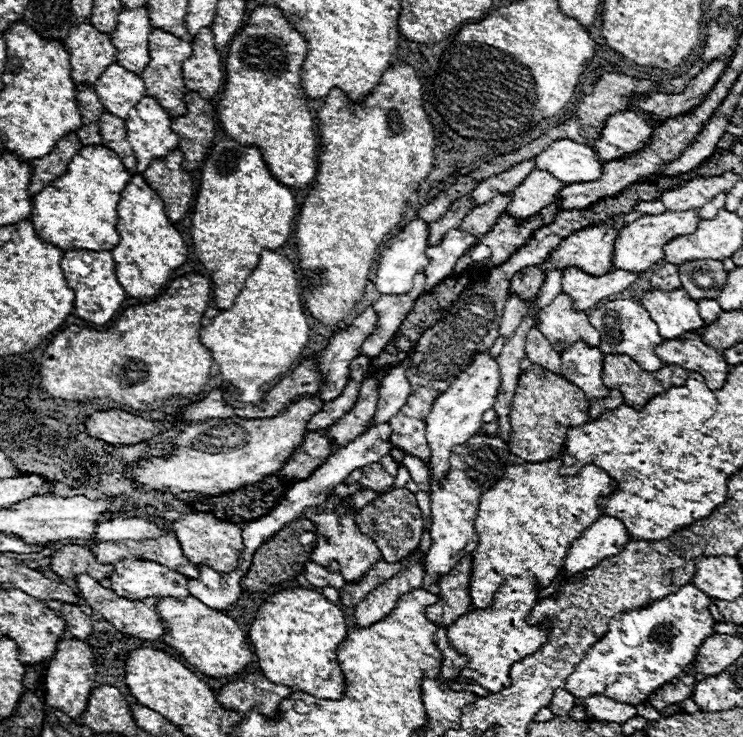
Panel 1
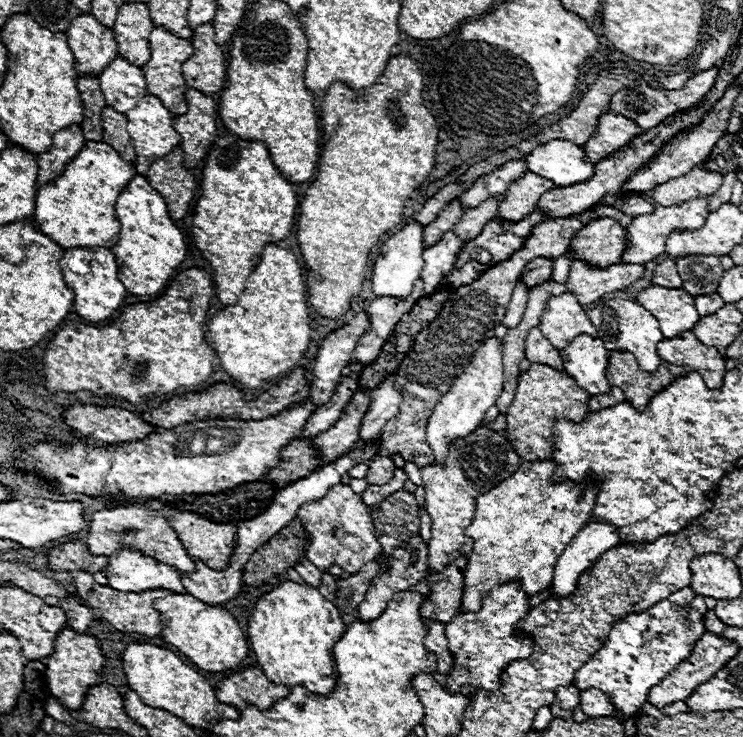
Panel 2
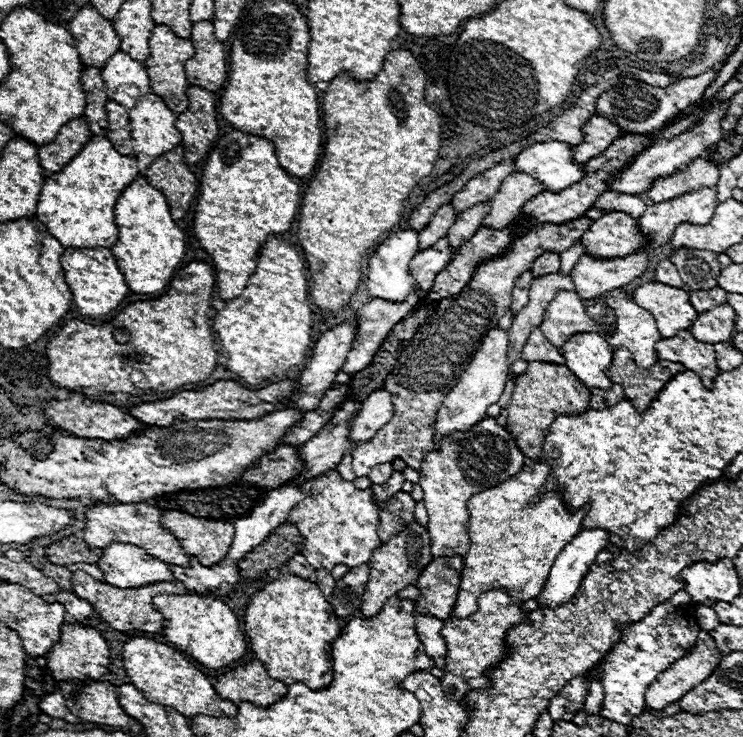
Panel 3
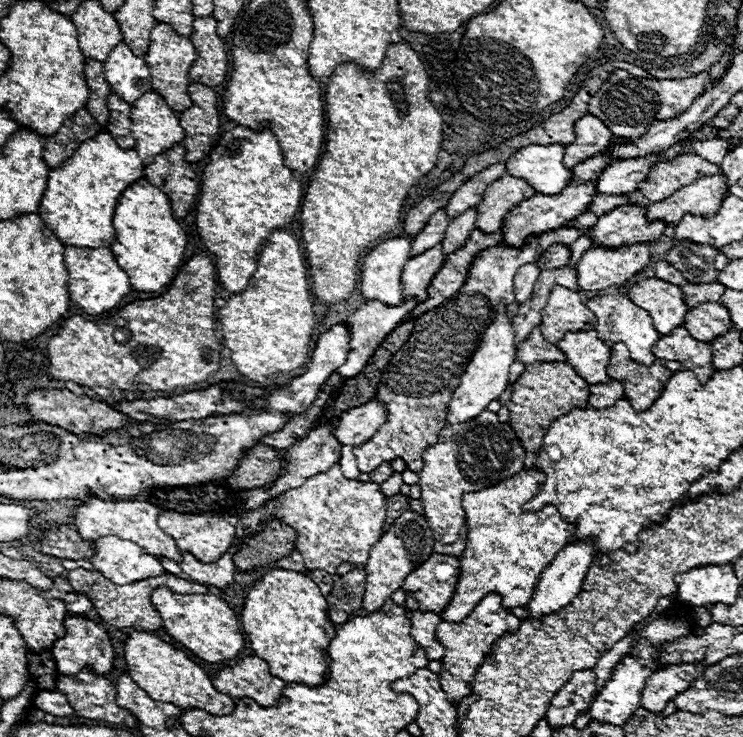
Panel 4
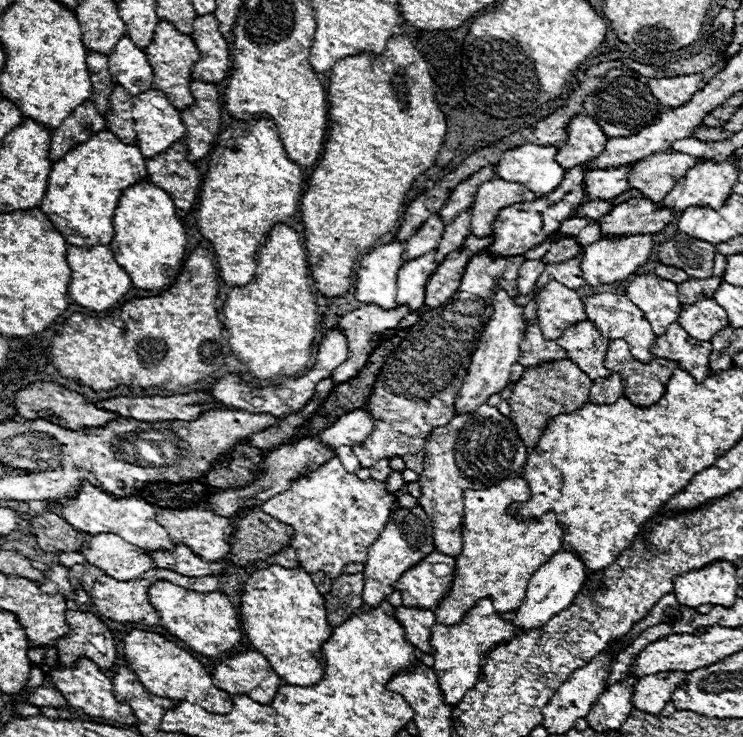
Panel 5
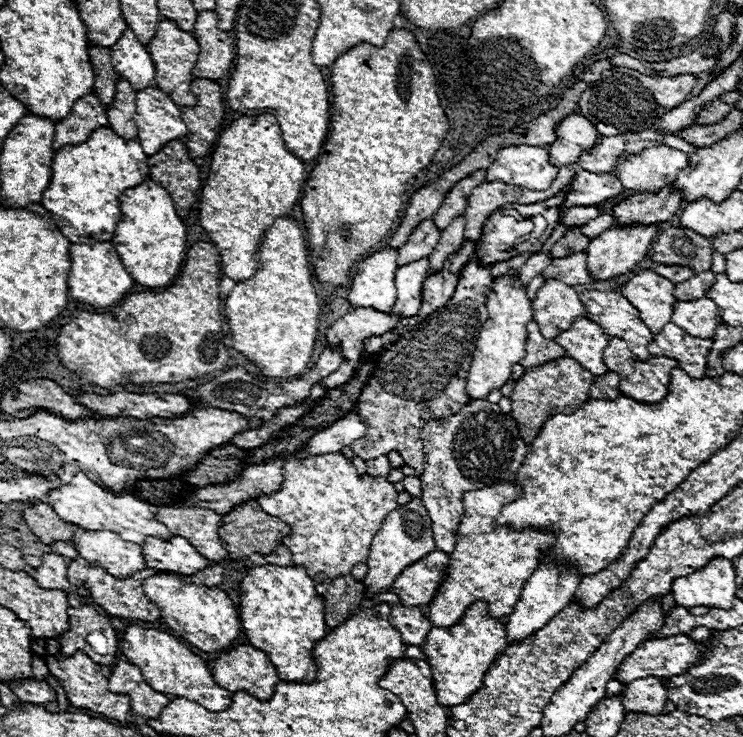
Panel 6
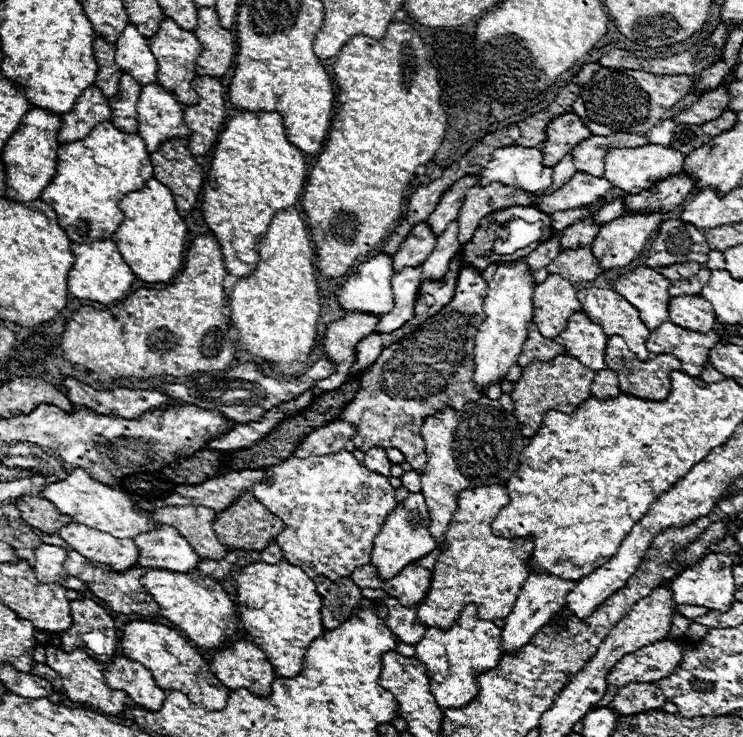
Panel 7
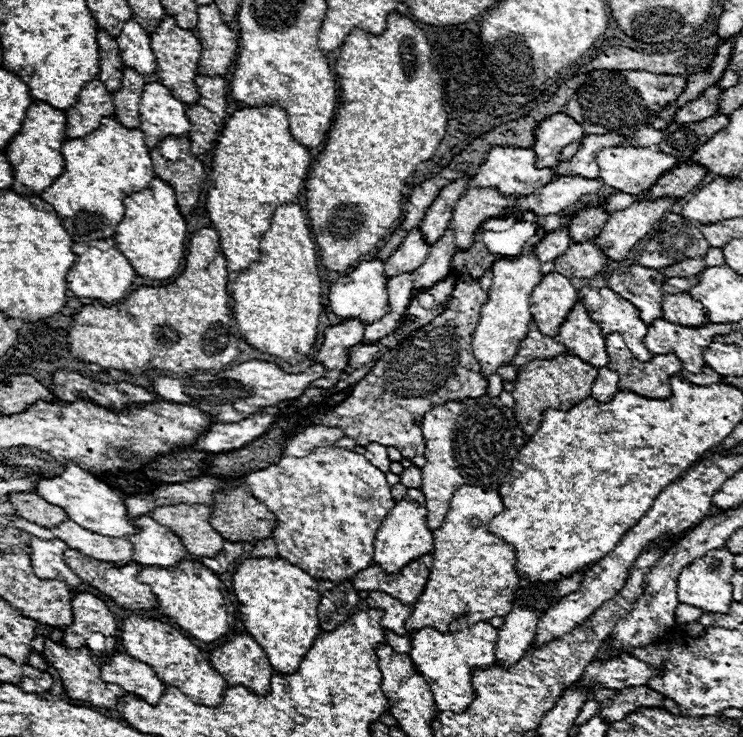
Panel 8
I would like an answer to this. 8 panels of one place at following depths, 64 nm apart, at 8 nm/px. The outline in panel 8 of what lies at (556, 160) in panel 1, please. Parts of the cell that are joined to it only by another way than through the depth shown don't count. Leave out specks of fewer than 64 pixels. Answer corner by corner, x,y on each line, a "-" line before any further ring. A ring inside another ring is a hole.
494,146
488,152
488,158
484,160
484,164
480,164
480,168
474,172
474,176
470,178
470,188
478,186
478,188
498,188
498,192
506,194
528,194
536,188
546,186
554,174
550,172
550,168
536,168
534,166
536,154
530,148
512,148
512,146

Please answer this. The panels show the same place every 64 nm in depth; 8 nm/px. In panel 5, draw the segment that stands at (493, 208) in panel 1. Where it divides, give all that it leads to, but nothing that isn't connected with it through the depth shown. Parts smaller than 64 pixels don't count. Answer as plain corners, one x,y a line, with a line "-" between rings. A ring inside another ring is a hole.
468,212
458,214
458,218
446,226
446,232
442,234
442,242
440,242
438,248
436,248
438,264
440,264
450,252
462,248
464,238
470,234
468,228
470,228
470,214
468,214

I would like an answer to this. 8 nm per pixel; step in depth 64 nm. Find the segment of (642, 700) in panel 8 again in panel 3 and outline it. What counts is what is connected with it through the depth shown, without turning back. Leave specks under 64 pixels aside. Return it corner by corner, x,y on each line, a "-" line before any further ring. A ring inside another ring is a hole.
698,632
698,646
696,646
696,650
690,654
690,656
684,656
682,660
678,660
678,662
674,662
672,666
670,666
670,670
666,670
662,676
658,676
658,680
654,680
654,684
650,684
650,688
646,690
646,708
650,708
650,710
662,710
662,708
666,708
668,704
672,704
672,702
678,702
686,692
690,692
698,682
702,682
702,680
706,680
710,674
712,674
712,670
718,666
718,662
720,662
720,658
722,658
724,654
718,654
716,652
716,648
714,648
714,642
712,642
712,638
708,636
708,632

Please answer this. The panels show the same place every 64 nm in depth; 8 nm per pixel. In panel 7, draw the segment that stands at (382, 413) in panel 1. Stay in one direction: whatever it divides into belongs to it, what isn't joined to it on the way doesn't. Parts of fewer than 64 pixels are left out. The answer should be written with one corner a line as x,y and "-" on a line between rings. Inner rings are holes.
336,420
336,422
330,422
322,428
316,428
312,430
298,446
296,450
292,452
292,456
298,456
298,458
308,458
308,456
314,456
314,454
330,454
330,452
338,452
344,448
344,444
348,440
352,440
352,436
356,434
356,428
342,422
342,420

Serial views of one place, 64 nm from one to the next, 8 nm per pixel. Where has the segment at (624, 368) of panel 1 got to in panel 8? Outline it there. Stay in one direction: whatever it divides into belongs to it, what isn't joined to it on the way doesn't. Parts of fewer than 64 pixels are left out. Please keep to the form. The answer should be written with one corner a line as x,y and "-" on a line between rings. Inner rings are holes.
618,332
606,336
606,352
608,352
608,368
614,368
614,372
618,372
618,376
620,376
620,382
618,382
620,390
630,390
630,392
636,392
646,398
670,398
672,396
670,384
668,384
670,376
678,374
682,368
682,364
676,356
652,356
648,362
638,362
632,356
632,352
626,348
626,344

